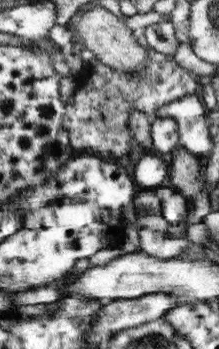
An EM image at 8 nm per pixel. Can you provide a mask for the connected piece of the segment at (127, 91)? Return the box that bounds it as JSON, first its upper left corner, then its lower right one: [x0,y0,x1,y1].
[62,47,202,158]

